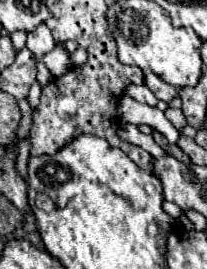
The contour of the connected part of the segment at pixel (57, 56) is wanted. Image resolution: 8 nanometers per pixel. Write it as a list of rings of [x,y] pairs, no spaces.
[[[62,42],[56,44],[56,48],[52,52],[48,52],[44,58],[44,64],[48,66],[48,70],[52,72],[52,76],[62,76],[64,72],[70,72],[74,68],[72,60],[70,60],[70,52],[64,48]]]

